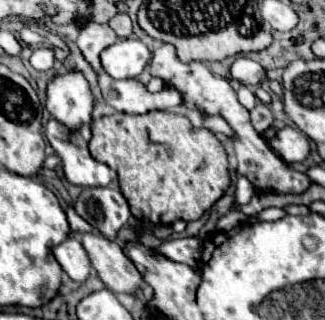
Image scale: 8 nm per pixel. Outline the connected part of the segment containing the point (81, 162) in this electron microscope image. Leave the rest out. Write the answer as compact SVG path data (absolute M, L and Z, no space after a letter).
M55 119L45 123L45 137L59 155L69 183L81 187L109 187L117 181L113 169L91 157L87 141L59 125Z

